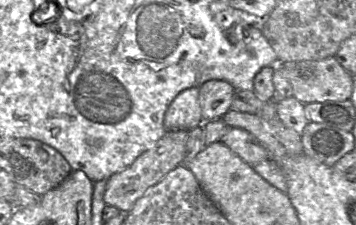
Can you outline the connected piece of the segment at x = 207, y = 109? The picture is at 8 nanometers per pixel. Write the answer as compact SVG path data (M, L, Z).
M209 80L198 89L203 121L220 119L230 110L235 94L230 83L224 80Z

